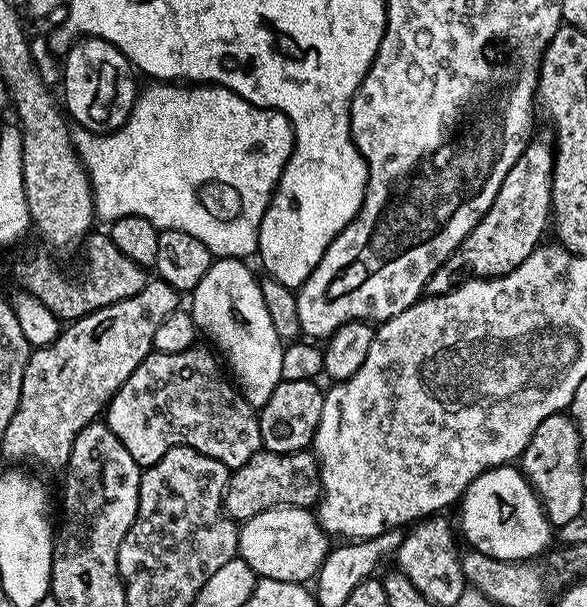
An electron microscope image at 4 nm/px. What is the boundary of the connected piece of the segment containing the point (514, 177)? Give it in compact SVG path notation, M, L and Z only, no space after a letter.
M533 140L522 151L522 155L506 171L506 179L502 179L502 187L494 199L494 203L486 211L486 215L480 218L480 222L472 228L470 235L466 235L464 242L448 256L434 271L434 275L428 280L427 292L435 295L449 293L451 289L461 284L462 278L475 279L477 277L501 277L510 271L514 271L526 258L541 244L544 228L550 225L550 210L552 207L552 166L554 164L553 146L548 146L544 141Z

